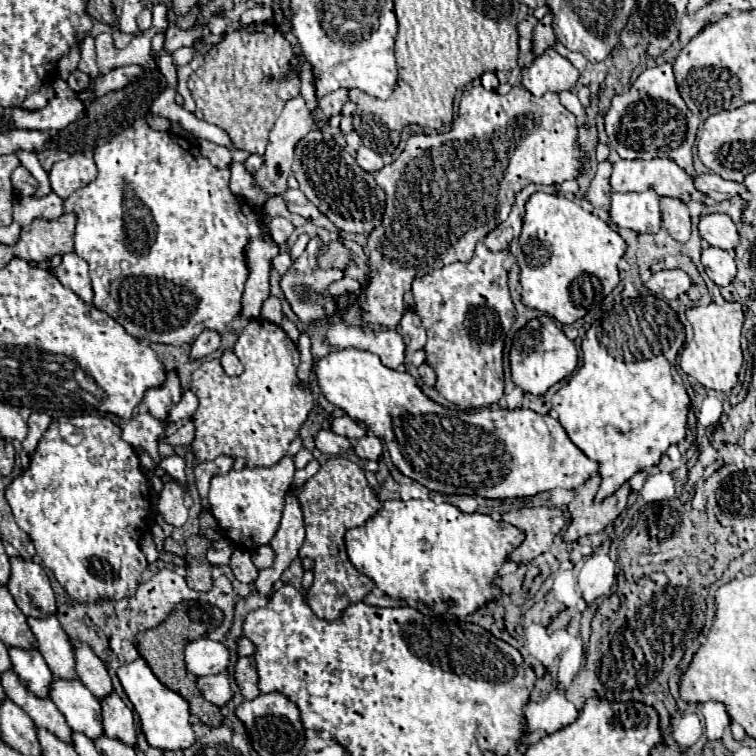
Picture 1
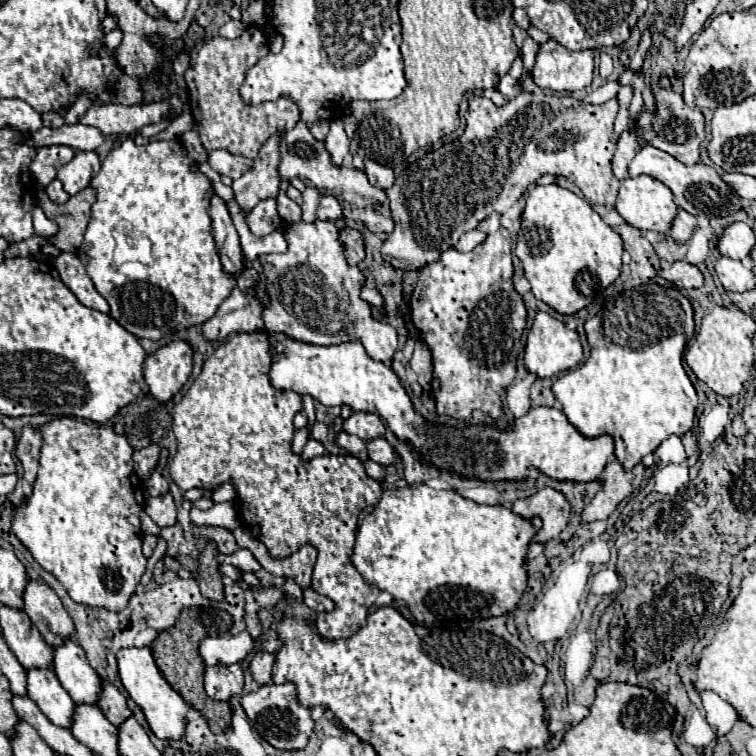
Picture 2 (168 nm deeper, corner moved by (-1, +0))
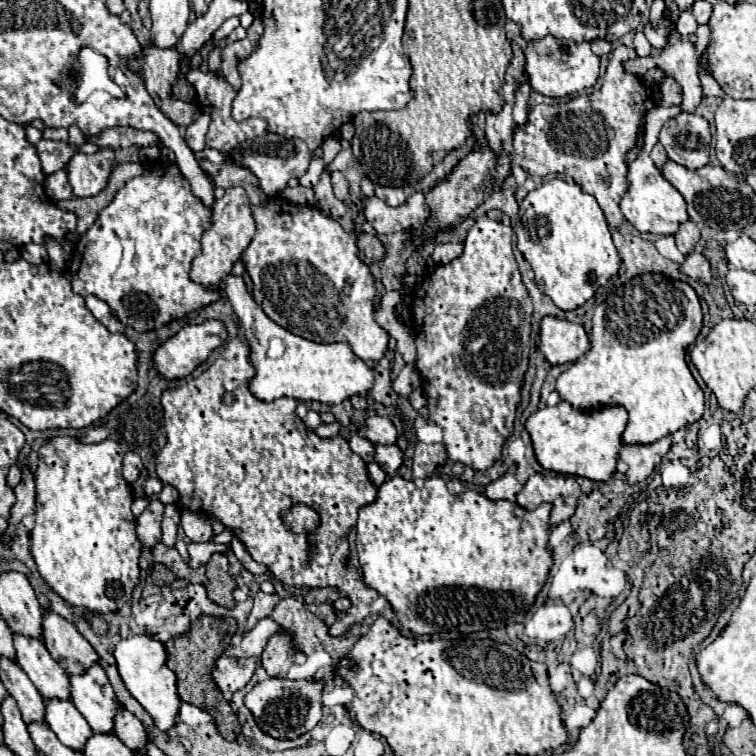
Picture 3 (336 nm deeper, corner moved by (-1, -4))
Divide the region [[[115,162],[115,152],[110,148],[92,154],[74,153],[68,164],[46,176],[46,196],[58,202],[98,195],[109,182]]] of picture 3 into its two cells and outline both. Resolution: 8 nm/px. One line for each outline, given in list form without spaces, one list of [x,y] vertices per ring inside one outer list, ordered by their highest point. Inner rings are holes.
[[[103,148],[97,153],[77,152],[68,162],[68,182],[74,197],[92,197],[105,189],[115,166],[115,152]]]
[[[68,164],[46,176],[44,189],[46,196],[54,202],[74,198],[71,184],[68,182]]]

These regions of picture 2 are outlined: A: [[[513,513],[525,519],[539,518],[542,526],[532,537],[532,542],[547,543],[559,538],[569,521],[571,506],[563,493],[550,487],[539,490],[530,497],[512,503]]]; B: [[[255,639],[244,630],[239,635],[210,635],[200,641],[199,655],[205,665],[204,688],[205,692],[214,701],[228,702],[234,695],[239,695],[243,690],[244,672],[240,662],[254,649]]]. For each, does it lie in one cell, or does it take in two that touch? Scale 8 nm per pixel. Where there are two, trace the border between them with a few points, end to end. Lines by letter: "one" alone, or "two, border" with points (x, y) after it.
A: one
B: two, border (239, 663), (215, 664), (206, 667)

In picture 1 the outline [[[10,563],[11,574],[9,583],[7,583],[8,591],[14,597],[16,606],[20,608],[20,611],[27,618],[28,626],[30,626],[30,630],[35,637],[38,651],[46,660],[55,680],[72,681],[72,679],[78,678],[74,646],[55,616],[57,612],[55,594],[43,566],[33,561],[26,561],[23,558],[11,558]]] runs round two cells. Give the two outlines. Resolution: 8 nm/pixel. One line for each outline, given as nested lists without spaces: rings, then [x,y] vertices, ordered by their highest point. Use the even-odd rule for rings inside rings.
[[[11,558],[8,591],[26,618],[41,619],[57,612],[57,604],[43,566],[21,558]]]
[[[55,615],[27,618],[38,651],[40,651],[55,680],[72,681],[78,678],[74,646]]]

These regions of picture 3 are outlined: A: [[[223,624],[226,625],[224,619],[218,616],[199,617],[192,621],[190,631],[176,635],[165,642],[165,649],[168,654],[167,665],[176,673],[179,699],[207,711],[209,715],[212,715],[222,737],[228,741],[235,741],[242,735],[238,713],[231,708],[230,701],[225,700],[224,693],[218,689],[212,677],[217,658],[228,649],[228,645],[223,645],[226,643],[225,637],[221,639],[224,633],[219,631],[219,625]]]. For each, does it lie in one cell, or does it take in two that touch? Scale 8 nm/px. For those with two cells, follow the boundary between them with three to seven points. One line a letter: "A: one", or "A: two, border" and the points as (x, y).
A: one

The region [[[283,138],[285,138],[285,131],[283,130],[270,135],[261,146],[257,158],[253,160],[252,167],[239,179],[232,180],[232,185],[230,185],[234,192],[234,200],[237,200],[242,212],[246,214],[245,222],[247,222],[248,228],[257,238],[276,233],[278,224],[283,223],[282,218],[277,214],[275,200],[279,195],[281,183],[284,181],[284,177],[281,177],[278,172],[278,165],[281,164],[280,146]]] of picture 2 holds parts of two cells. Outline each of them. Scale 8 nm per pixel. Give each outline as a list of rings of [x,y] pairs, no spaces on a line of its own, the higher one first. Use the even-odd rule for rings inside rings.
[[[279,130],[261,146],[257,158],[248,171],[232,180],[230,185],[234,192],[234,200],[241,206],[242,212],[248,214],[253,207],[265,199],[276,199],[280,192],[284,177],[278,172],[281,164],[281,143],[285,138],[285,131]]]
[[[274,198],[260,201],[245,216],[248,228],[253,236],[262,238],[276,233],[276,227],[282,222],[282,218],[277,214],[277,203]]]

